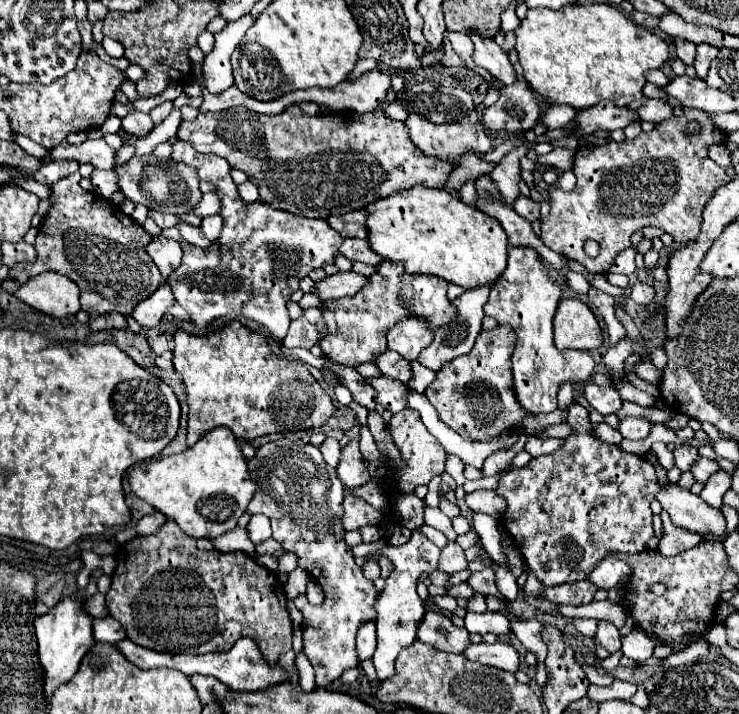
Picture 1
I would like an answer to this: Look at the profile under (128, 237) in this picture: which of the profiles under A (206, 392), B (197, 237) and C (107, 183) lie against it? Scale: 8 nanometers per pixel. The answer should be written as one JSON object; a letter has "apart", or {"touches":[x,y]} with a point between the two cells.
{"A":"apart","B":"apart","C":{"touches":[101,195]}}

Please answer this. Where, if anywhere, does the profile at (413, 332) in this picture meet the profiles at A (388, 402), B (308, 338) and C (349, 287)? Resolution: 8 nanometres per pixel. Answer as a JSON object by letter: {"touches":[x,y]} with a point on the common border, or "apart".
{"A":"apart","B":"apart","C":"apart"}

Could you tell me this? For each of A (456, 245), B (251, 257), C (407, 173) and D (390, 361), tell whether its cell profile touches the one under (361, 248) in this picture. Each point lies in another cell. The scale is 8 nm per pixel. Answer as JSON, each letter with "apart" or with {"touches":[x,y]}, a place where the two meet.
{"A":{"touches":[374,250]},"B":{"touches":[340,245]},"C":"apart","D":"apart"}

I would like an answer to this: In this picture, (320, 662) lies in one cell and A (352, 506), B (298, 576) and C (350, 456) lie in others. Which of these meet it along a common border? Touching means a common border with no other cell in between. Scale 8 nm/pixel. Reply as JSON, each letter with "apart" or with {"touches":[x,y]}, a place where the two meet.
{"A":{"touches":[342,512]},"B":{"touches":[304,570]},"C":{"touches":[340,480]}}

